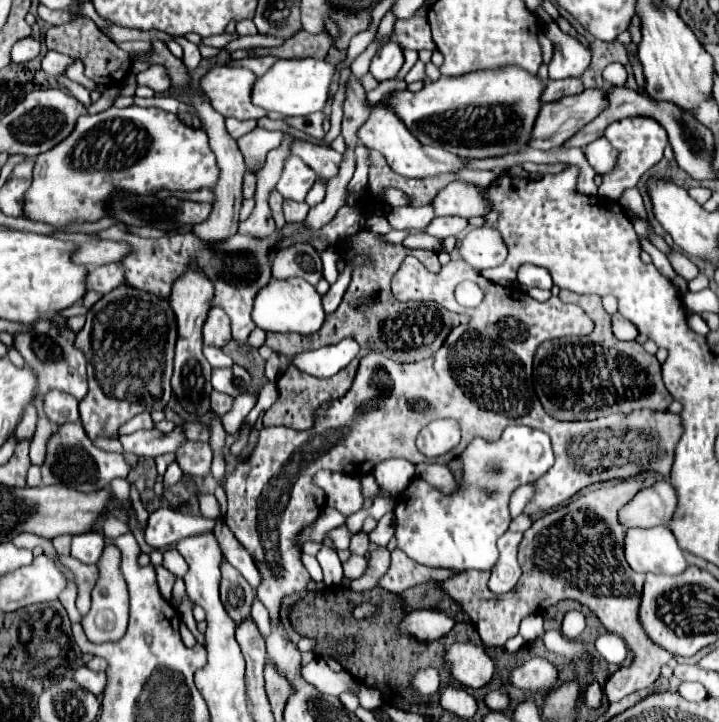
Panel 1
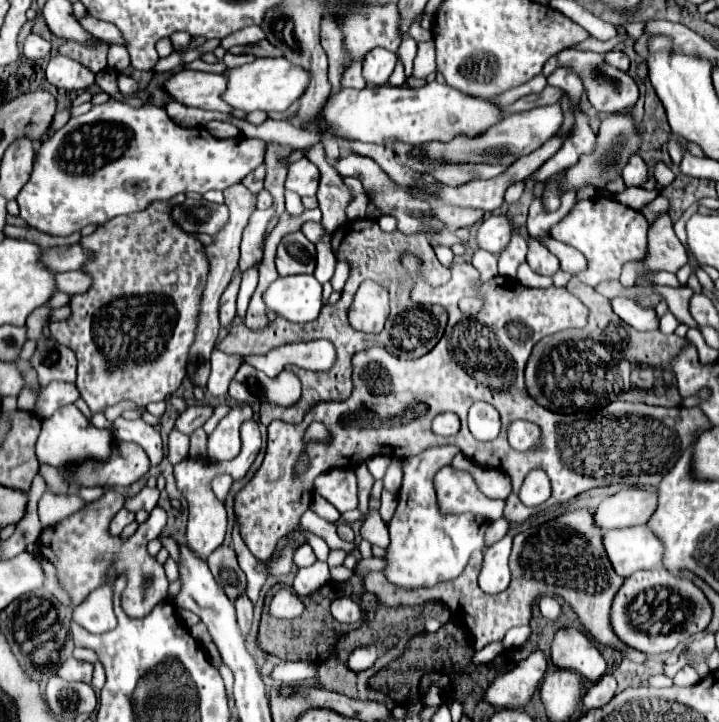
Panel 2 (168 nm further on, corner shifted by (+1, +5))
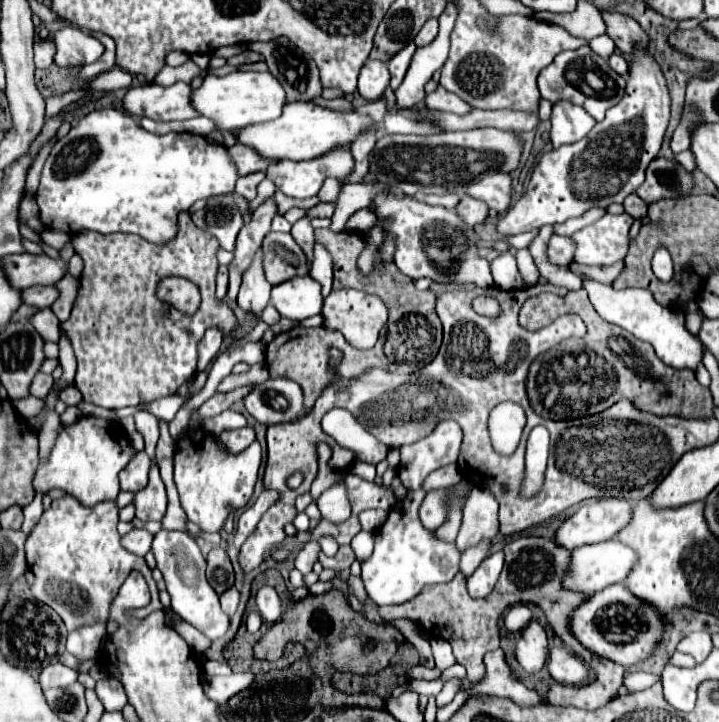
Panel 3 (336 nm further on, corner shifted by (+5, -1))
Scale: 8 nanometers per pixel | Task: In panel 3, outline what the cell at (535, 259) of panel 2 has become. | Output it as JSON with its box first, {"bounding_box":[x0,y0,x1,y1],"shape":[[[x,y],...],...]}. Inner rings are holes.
{"bounding_box":[546,235,574,265],"shape":[[[552,235],[546,255],[552,265],[570,265],[570,261],[574,259],[574,243],[568,237]]]}

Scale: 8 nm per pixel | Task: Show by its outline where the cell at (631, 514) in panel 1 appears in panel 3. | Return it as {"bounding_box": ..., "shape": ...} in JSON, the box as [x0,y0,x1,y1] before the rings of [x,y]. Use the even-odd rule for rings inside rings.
{"bounding_box":[556,499,632,549],"shape":[[[600,499],[582,505],[556,531],[558,545],[576,549],[588,543],[600,543],[616,537],[630,523],[632,505],[626,499]]]}

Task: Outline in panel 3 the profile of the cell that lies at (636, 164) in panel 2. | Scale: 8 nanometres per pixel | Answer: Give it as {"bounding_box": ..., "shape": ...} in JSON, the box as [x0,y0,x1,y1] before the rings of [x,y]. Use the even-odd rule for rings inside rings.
{"bounding_box":[636,159,692,203],"shape":[[[654,159],[646,169],[644,183],[636,189],[636,195],[646,203],[658,199],[676,199],[686,197],[692,187],[692,175],[684,171],[676,161]]]}

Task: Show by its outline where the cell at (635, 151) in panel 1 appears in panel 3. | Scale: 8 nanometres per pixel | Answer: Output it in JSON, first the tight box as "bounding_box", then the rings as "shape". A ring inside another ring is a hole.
{"bounding_box":[538,45,626,121],"shape":[[[584,45],[580,49],[560,53],[546,69],[542,69],[538,75],[538,89],[544,99],[552,103],[568,99],[576,105],[582,105],[596,121],[602,121],[606,109],[618,105],[618,101],[622,101],[626,95],[626,79],[612,71],[606,59],[598,57],[588,45]]]}

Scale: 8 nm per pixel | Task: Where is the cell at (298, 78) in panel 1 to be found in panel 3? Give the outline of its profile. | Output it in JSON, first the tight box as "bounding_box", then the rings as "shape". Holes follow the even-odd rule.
{"bounding_box":[192,71,286,131],"shape":[[[234,71],[224,77],[206,75],[204,83],[192,91],[192,105],[200,111],[200,115],[212,119],[220,131],[242,129],[246,125],[278,119],[282,115],[284,101],[286,91],[270,71],[264,73]]]}

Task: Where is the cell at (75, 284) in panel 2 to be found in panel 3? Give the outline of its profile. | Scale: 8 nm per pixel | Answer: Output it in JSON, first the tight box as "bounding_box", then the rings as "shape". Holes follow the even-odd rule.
{"bounding_box":[22,285,60,307],"shape":[[[34,285],[30,289],[24,289],[22,299],[28,305],[36,305],[36,307],[52,307],[52,303],[58,299],[60,291],[52,285]]]}

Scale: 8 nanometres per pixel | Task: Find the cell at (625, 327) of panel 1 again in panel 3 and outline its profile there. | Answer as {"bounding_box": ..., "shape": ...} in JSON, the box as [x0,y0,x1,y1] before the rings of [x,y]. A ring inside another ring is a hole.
{"bounding_box":[584,281,702,369],"shape":[[[586,281],[584,289],[590,295],[590,301],[598,315],[602,315],[608,323],[614,323],[626,331],[630,331],[634,337],[650,343],[660,357],[670,367],[676,369],[696,369],[696,365],[702,361],[702,343],[698,337],[690,335],[684,327],[684,313],[680,309],[672,307],[662,307],[660,303],[654,301],[652,293],[646,289],[622,289],[616,291],[610,285],[602,285],[598,281]]]}

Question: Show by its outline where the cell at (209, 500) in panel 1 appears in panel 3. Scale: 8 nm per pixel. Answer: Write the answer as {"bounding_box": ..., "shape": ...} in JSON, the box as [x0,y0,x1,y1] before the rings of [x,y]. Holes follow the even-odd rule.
{"bounding_box":[120,451,150,493],"shape":[[[146,451],[136,453],[126,465],[126,469],[122,469],[120,473],[120,489],[134,493],[144,489],[148,483],[148,467],[150,467],[150,457],[146,455]]]}

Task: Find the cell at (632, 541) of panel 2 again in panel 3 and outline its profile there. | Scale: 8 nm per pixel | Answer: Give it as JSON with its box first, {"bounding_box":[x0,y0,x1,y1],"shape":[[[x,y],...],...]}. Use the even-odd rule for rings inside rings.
{"bounding_box":[564,539,638,593],"shape":[[[618,539],[594,543],[594,545],[582,545],[572,551],[572,561],[570,561],[570,575],[564,579],[566,589],[574,589],[580,593],[596,593],[606,589],[608,585],[622,583],[630,575],[630,569],[638,563],[638,555],[628,547],[622,545]]]}

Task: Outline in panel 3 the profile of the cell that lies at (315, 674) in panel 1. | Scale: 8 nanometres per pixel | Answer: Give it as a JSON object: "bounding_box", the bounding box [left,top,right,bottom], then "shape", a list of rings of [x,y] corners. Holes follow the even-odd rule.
{"bounding_box":[204,673,256,703],"shape":[[[234,673],[230,677],[204,677],[204,689],[210,699],[216,703],[226,703],[230,697],[252,687],[256,681],[254,673]]]}

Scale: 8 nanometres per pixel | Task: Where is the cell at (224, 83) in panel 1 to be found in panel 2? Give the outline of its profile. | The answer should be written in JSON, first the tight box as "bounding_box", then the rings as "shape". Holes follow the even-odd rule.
{"bounding_box":[162,71,232,113],"shape":[[[178,71],[168,81],[164,81],[162,89],[178,103],[186,107],[212,109],[230,113],[232,107],[222,103],[220,93],[226,89],[226,79],[216,73],[200,73],[200,71]]]}

